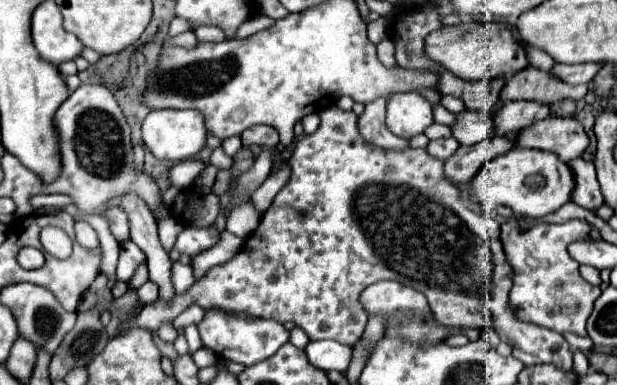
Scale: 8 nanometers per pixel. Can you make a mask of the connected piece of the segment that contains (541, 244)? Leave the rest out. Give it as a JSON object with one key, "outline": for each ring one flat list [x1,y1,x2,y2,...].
{"outline":[[510,217,502,223,500,241,506,253,508,265,512,265,512,289,510,303,514,317,518,321,534,323,556,333,576,333,586,335,586,321,594,309,594,301,600,297,600,287,584,285,578,273,578,263,570,257,568,245,572,241,590,239,592,225,582,219,570,219,562,225,536,223,534,227,520,231,518,219]]}

